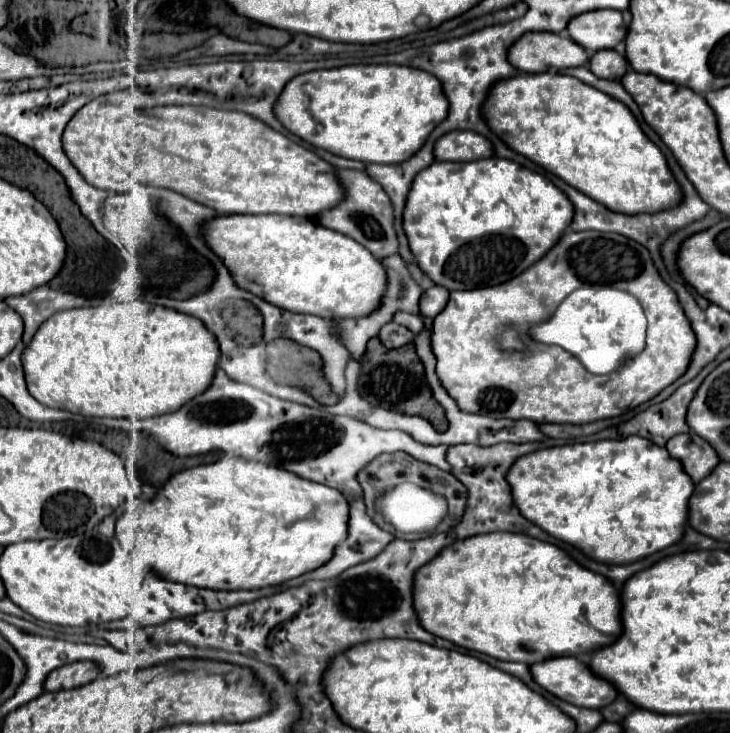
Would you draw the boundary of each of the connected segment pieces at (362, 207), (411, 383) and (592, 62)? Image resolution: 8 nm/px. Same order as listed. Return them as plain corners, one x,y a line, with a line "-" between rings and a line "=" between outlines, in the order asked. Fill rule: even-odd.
337,168
337,174
341,174
341,182
345,182
345,202
341,206
333,206
333,210
325,210
325,214
317,214
317,222
321,226
327,226
331,230
337,230
361,246
365,246
377,260
387,258
397,252
397,236
393,230
393,208
389,202
389,196
373,178
369,178
361,170
343,170
=
371,338
365,354
361,356
361,374
359,374
359,394
371,406
379,406
391,412
405,412
413,416
423,416
437,430
447,430
445,410
435,402
431,390
423,378
423,364
415,354
415,346
407,344
403,348
387,350
377,338
=
599,50
589,58
589,70
607,80
619,80
627,70
627,60
615,50

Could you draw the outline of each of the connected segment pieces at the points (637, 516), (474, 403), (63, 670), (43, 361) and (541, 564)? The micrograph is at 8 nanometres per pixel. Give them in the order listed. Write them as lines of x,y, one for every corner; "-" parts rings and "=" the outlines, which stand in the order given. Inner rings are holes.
637,436
535,450
517,458
505,478
513,486
517,508
529,522
575,546
587,558
605,564
629,564
675,544
687,526
687,500
693,494
693,482
689,482
681,462
671,458
665,448
=
569,230
569,232
565,232
565,234
561,236
561,240
549,250
549,254
545,254
545,258
541,258
539,262
535,262
529,270
525,270
525,272
519,274
517,278
511,278
509,282
503,282
503,284
497,284
497,286
489,286
489,288
449,292
449,302
447,302
447,306
445,306
445,308
435,316
435,320
433,320
433,328
431,328
431,350
433,350
433,354
435,354
435,358
437,358
435,370
437,370
437,376
441,378
441,384
445,384
447,394
453,396
453,400
457,402
457,406
461,406
461,410
469,410
471,414
485,414
485,416
489,416
489,418
511,418
511,420
523,420
523,418
525,418
525,420
531,420
531,422
535,422
535,424
541,424
541,422
585,424
585,422
595,422
595,420
601,420
601,418
619,416
619,414
627,412
629,408
635,408
635,406
639,406
639,404
651,400
651,398
653,398
655,394
659,394
665,386
673,384
673,382
687,370
687,366
689,366
689,356
691,356
693,350
695,350
695,334
693,334
691,324
689,324
689,320
687,320
687,316
685,316
685,312
683,312
679,300
677,300
677,294
661,280
661,276
659,276
659,272
655,270
653,260
651,260
651,256
649,256
649,252
647,252
645,246
641,246
641,244
637,244
635,240
629,240
629,238
621,236
621,234
605,234
605,232
603,232
603,234
597,234
597,232
593,232
593,230
591,230
591,232
571,232
571,230
-
607,280
611,280
611,284
613,284
615,288
621,288
621,290
633,294
633,296
641,302
643,312
645,312
647,322
649,322
645,350
641,350
641,354
637,354
637,358
633,358
633,362
625,362
625,366
621,366
621,370
617,370
617,372
613,372
613,374
605,374
605,376
589,374
589,372
585,370
585,366
581,366
581,362
577,362
577,358
573,358
569,352
561,350
559,346
533,346
535,352
533,352
531,356
527,356
527,358
521,356
519,360
513,360
513,352
501,352
501,350
495,348
493,338
503,330
505,324
513,322
517,328
523,328
523,334
525,334
531,326
535,326
535,324
539,324
539,322
543,322
543,320
549,320
549,318
555,314
557,306
559,306
559,304
565,300
565,296
569,296
573,290
581,288
583,284
597,284
597,282
607,282
=
73,662
73,664
65,664
57,670
53,670
45,684
43,690
45,692
57,692
57,690
69,690
69,688
77,688
83,684
93,682
99,676
99,668
93,662
=
141,300
131,304
61,310
37,328
35,336
21,354
27,390
41,404
81,416
127,420
143,420
177,410
189,402
189,398
201,394
201,390
209,386
217,360
219,346
199,318
165,306
149,306
=
493,532
493,534
479,534
473,538
465,538
465,540
457,540
453,542
453,546
447,546
447,550
443,550
441,554
437,554
437,558
433,558
433,562
427,562
421,570
417,570
417,574
413,576
413,608
417,610
417,618
421,622
421,626
425,626
425,630
429,630
431,634
437,634
439,638
445,638
461,648
467,650
477,650
481,654
499,658
499,660
511,660
511,662
523,662
527,666
535,664
535,662
543,662
549,658
557,658
557,656
577,656
577,654
591,654
593,650
607,646
611,642
615,642
621,636
621,600
619,600
619,590
601,574
595,574
583,566
579,566
575,560
571,560
561,548
549,544
549,542
541,542
537,538
525,536
525,534
515,534
515,532

